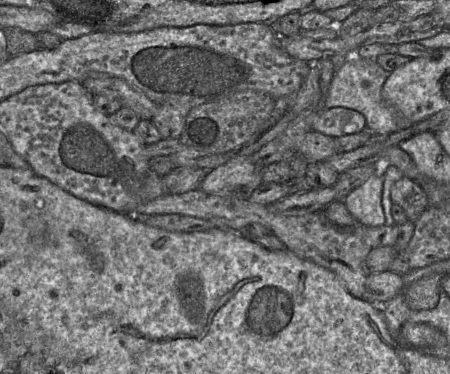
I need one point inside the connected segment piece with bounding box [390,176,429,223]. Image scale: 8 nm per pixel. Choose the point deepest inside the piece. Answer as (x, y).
(406, 193)

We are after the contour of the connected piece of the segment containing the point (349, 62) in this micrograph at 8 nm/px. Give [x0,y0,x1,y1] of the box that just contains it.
[322,54,399,136]

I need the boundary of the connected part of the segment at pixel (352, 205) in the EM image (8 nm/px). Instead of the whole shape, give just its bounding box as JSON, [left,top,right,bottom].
[342,171,385,227]

